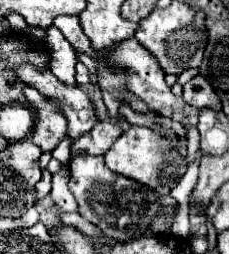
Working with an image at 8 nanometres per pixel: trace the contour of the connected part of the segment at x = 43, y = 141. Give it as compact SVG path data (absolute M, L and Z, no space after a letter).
M26 86L23 93L33 107L39 111L37 113L39 129L35 129L35 137L31 139L43 151L53 151L67 133L67 123L65 123L67 119L63 117L63 113L55 113L55 105L51 105L51 101L45 99L37 89Z

